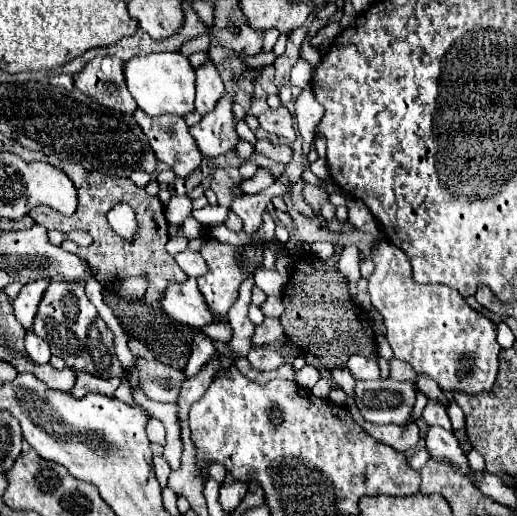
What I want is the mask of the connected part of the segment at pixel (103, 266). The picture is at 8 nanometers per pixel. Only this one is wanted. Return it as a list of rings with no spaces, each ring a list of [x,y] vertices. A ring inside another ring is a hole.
[[[47,156],[46,161],[54,167],[60,168],[69,178],[75,182],[77,188],[77,196],[79,196],[79,206],[75,210],[73,216],[65,218],[59,216],[57,212],[53,212],[53,208],[49,206],[35,206],[29,216],[37,222],[43,224],[49,230],[63,230],[69,232],[73,228],[89,232],[93,236],[93,244],[87,248],[77,246],[71,240],[65,240],[61,244],[63,250],[69,250],[73,254],[77,254],[79,258],[87,260],[89,266],[95,270],[97,280],[101,280],[103,284],[115,284],[121,282],[128,277],[146,276],[149,286],[145,293],[145,302],[150,306],[159,306],[159,298],[163,294],[167,285],[171,282],[179,282],[185,280],[187,274],[177,266],[177,262],[165,250],[165,242],[167,242],[167,220],[163,214],[163,204],[159,200],[155,200],[155,196],[149,196],[145,192],[145,188],[135,186],[127,176],[113,176],[113,172],[91,172],[81,168],[81,164],[73,164],[69,160],[59,160],[56,156]],[[117,202],[125,202],[135,210],[135,218],[137,218],[137,234],[133,236],[133,240],[125,240],[121,238],[117,232],[113,232],[113,228],[107,222],[107,212],[117,204]]]

